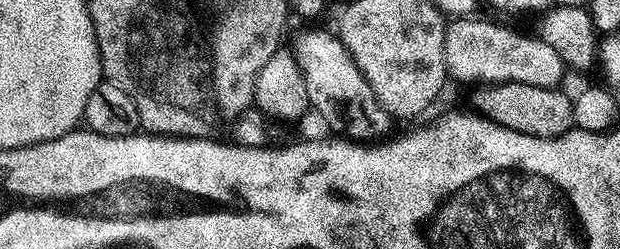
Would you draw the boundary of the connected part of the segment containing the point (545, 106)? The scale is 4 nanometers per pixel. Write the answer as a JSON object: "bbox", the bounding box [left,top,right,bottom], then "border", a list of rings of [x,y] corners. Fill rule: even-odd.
{"bbox":[472,84,573,138],"border":[[[490,84],[472,89],[473,104],[486,120],[493,120],[507,130],[535,138],[555,138],[573,128],[573,102],[557,88],[540,88],[522,84]]]}

